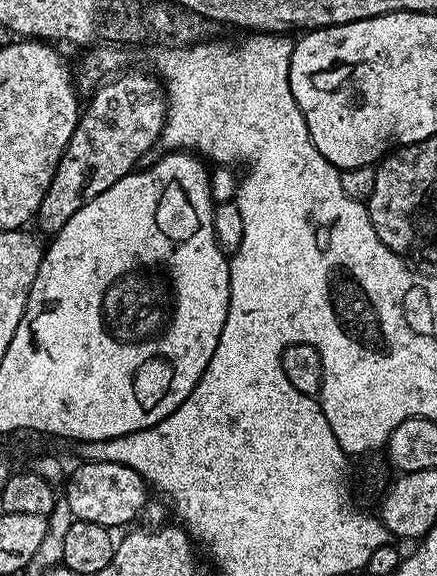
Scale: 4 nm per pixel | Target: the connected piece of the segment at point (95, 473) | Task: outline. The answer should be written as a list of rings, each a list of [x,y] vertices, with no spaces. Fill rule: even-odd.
[[[107,459],[88,461],[85,465],[78,466],[73,473],[71,470],[63,489],[63,500],[64,497],[68,500],[68,509],[75,520],[105,525],[109,531],[115,530],[115,525],[124,525],[127,521],[134,520],[147,503],[148,493],[150,494],[149,486],[138,475],[138,471],[122,467],[122,463],[110,463]]]

